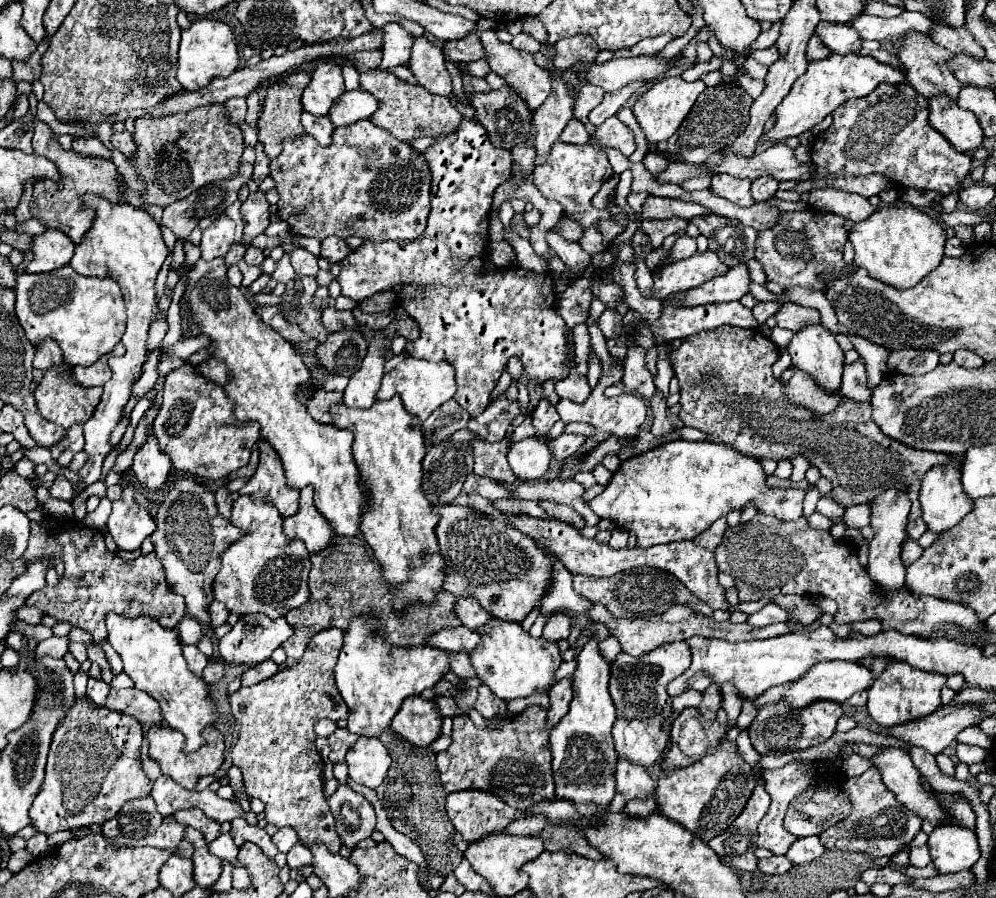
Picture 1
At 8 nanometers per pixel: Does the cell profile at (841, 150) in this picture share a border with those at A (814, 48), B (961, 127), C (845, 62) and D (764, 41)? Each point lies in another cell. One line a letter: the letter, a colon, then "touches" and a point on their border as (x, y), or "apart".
A: apart
B: touches (941, 133)
C: touches (869, 93)
D: apart

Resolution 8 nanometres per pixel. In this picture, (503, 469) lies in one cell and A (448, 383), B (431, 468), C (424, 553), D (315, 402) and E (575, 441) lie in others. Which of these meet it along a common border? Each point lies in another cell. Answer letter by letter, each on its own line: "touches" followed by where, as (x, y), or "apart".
A: apart
B: touches (472, 456)
C: apart
D: apart
E: apart

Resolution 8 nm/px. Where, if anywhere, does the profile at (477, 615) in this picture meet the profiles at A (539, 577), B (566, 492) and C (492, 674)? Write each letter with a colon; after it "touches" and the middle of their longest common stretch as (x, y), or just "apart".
A: touches (480, 605)
B: apart
C: touches (484, 626)

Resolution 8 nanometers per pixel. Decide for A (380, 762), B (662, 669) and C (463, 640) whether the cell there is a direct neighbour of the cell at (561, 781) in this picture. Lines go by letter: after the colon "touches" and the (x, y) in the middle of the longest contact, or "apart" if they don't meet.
A: apart
B: touches (609, 691)
C: apart

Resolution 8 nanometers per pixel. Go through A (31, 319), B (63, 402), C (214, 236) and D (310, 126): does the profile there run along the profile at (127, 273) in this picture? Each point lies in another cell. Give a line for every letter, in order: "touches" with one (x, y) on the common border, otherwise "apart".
A: touches (119, 288)
B: touches (96, 406)
C: apart
D: apart

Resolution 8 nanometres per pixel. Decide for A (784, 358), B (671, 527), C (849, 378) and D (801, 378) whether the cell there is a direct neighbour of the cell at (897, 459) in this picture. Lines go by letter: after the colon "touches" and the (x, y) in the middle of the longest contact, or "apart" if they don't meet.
A: touches (773, 365)
B: touches (735, 449)
C: touches (856, 401)
D: touches (808, 408)

